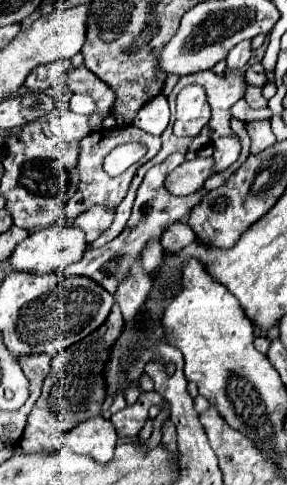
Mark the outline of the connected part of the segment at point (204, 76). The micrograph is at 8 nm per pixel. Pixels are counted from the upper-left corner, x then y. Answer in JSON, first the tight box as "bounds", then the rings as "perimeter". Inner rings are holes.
{"bounds":[169,71,245,135],"perimeter":[[[199,71],[189,77],[185,75],[173,87],[173,91],[169,95],[169,103],[175,103],[175,97],[179,95],[175,91],[181,91],[183,87],[187,87],[191,83],[197,83],[205,89],[207,101],[211,107],[211,121],[207,123],[205,135],[207,135],[207,131],[209,131],[209,135],[229,135],[231,133],[229,107],[245,95],[245,79],[235,71],[225,71],[223,77],[215,75],[213,71]]]}

